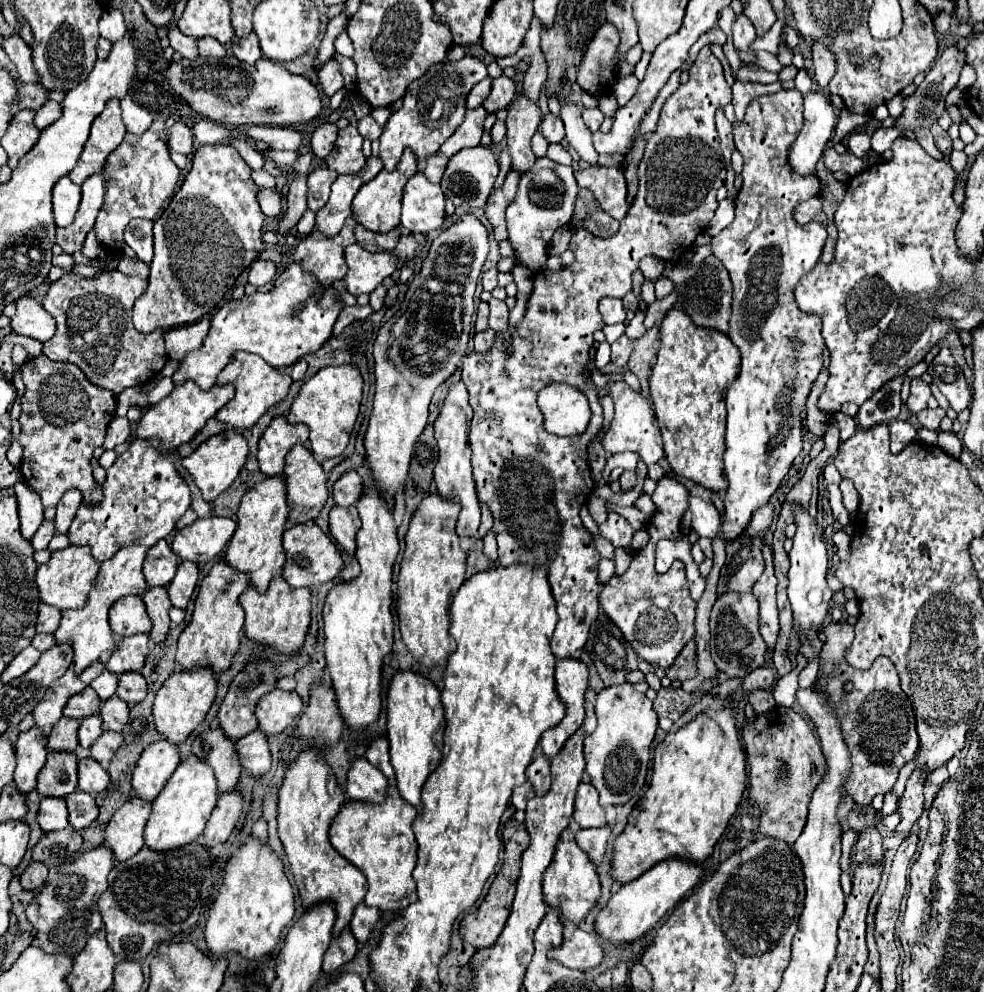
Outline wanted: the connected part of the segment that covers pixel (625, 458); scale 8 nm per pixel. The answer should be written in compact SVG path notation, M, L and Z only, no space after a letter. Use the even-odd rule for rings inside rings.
M620 453L620 455L612 455L612 457L608 459L608 463L604 465L602 475L604 475L604 477L608 477L608 475L610 475L610 471L612 471L614 467L636 469L636 463L638 463L638 461L640 461L640 455L638 455L638 453Z

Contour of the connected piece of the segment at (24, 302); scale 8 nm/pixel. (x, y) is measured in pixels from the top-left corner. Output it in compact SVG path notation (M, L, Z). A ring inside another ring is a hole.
M20 297L16 299L16 315L10 323L12 331L18 335L26 335L38 341L48 341L52 333L56 331L56 323L52 321L52 315L32 297Z

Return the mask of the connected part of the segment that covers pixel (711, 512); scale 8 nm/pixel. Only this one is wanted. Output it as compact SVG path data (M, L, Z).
M688 497L688 509L692 511L692 529L700 537L716 537L720 529L720 513L712 505L712 501L704 501L700 497Z

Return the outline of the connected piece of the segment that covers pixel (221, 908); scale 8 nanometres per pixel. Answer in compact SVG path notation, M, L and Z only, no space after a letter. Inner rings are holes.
M248 835L224 867L224 883L210 907L206 923L208 949L212 953L236 951L246 959L260 959L276 947L282 931L292 923L292 919L294 891L284 873L282 859L268 843Z

